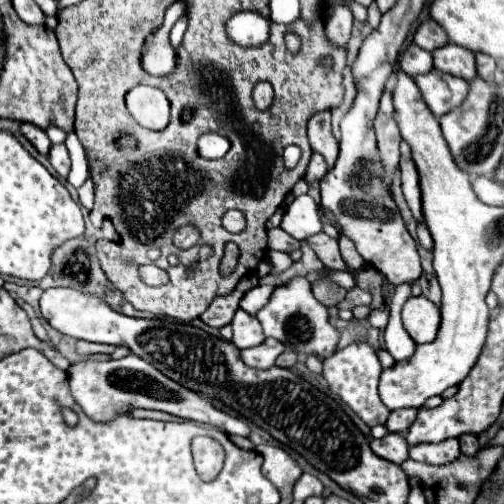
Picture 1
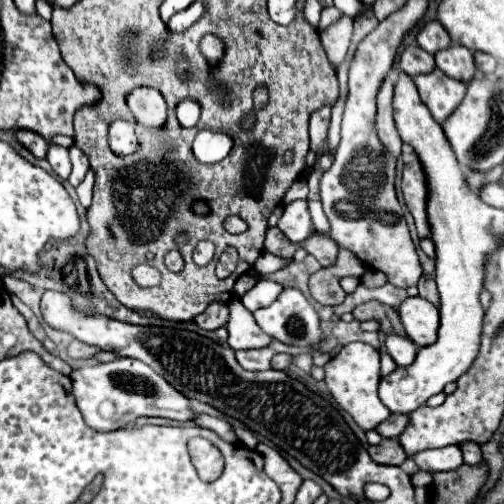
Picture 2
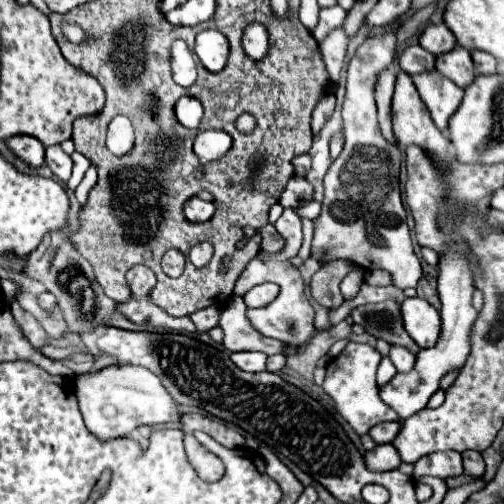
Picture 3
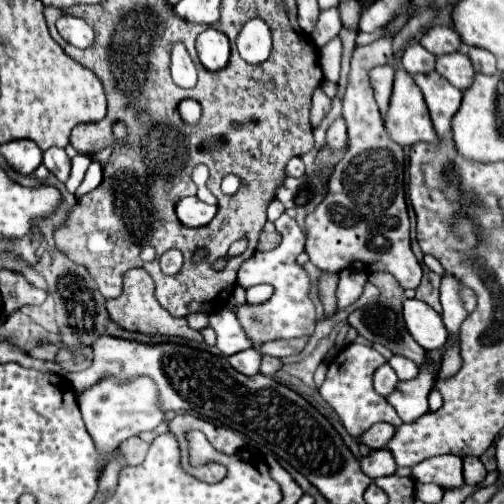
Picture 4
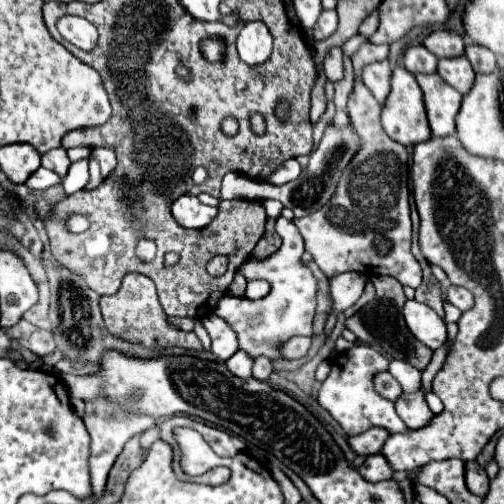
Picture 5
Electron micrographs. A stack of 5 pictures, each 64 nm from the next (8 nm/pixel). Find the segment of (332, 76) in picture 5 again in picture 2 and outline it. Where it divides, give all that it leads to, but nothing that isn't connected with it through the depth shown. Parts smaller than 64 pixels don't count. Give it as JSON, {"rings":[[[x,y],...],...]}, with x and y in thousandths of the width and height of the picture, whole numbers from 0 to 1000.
{"rings":[[[679,28],[671,44],[655,48],[639,67],[639,91],[655,115],[655,123],[663,131],[675,131],[683,123],[690,87],[694,87],[694,71],[698,71],[698,36]]]}

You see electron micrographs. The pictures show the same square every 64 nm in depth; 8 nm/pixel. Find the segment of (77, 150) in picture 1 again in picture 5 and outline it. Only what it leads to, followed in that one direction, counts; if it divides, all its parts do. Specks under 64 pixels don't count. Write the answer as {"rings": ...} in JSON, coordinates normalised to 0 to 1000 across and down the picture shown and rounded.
{"rings":[[[155,317],[139,329],[135,349],[123,357],[123,369],[131,377],[131,385],[147,385],[155,377],[163,377],[175,361],[175,317]]]}

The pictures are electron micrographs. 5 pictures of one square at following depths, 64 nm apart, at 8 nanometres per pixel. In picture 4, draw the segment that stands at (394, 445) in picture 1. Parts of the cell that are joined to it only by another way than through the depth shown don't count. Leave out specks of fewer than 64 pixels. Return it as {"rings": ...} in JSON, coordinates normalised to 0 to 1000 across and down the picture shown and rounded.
{"rings":[[[754,889],[746,897],[734,897],[730,905],[722,905],[714,913],[714,925],[718,925],[722,940],[730,940],[734,948],[774,944],[790,929],[786,913],[778,913],[778,897],[770,897],[770,889]]]}

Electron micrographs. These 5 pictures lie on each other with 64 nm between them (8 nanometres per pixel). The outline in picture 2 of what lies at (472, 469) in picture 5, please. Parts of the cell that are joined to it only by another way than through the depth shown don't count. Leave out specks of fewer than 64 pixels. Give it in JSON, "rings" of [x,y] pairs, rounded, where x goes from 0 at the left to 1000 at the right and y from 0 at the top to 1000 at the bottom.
{"rings":[[[929,877],[929,881],[917,881],[913,885],[917,901],[921,901],[921,917],[925,921],[948,921],[956,913],[956,897],[952,897],[952,885],[944,877]]]}

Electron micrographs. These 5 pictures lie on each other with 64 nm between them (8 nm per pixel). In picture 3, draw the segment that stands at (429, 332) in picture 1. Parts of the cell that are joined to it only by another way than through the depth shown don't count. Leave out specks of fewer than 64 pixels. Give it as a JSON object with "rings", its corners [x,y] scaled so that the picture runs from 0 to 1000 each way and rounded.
{"rings":[[[806,591],[798,599],[798,631],[806,659],[833,690],[849,690],[869,679],[873,627],[869,615],[861,615],[845,595]]]}

